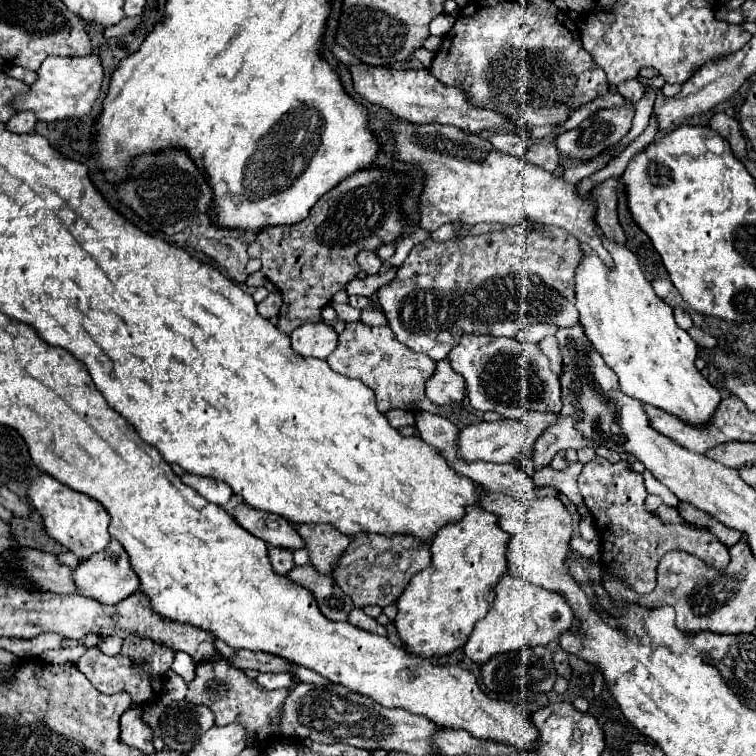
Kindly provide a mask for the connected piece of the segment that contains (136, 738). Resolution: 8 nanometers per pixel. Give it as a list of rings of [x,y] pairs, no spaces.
[[[132,706],[128,708],[122,718],[120,718],[120,738],[124,744],[134,746],[146,754],[154,752],[152,740],[154,740],[154,732],[152,728],[142,720],[144,710],[140,706]]]

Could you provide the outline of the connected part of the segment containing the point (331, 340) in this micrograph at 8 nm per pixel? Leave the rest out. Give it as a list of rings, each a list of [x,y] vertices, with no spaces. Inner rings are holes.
[[[318,322],[318,324],[302,324],[292,332],[292,350],[300,356],[312,358],[326,358],[334,352],[338,344],[338,336],[332,326]]]

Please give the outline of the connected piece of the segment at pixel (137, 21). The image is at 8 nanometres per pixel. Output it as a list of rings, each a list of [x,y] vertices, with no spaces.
[[[136,16],[136,18],[124,18],[120,24],[104,30],[104,36],[110,38],[110,36],[122,36],[122,34],[128,34],[132,30],[136,30],[138,26],[142,24],[142,16]]]

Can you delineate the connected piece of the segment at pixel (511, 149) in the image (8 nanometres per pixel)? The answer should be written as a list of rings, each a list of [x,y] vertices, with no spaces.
[[[494,132],[488,140],[490,140],[490,144],[492,144],[494,148],[498,148],[498,150],[502,150],[502,152],[506,152],[506,154],[518,156],[518,158],[522,158],[524,152],[526,152],[526,148],[530,146],[530,142],[528,142],[526,138],[520,138],[518,134],[512,134],[512,132],[508,132],[508,134]]]

